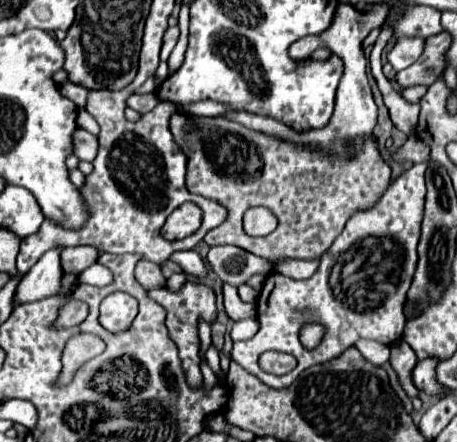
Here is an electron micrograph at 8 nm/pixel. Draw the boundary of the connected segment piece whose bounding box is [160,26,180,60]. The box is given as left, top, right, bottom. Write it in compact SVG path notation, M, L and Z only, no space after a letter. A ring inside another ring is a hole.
M172 26L172 28L166 30L166 34L164 34L164 44L162 44L162 54L160 54L162 60L168 60L170 52L174 50L174 46L176 46L176 42L178 42L178 36L180 36L180 28L178 28L178 26Z

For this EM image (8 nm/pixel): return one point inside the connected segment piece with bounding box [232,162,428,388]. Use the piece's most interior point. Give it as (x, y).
(359, 290)

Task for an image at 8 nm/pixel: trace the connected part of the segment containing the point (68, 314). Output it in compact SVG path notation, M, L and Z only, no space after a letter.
M68 302L58 316L58 326L62 328L70 328L80 324L84 318L88 316L88 306L84 302Z

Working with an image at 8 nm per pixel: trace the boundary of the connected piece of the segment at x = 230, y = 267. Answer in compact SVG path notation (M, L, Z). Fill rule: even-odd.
M214 246L208 252L208 264L218 274L222 282L232 286L244 284L250 276L262 272L262 268L270 268L270 264L254 256L238 246Z

